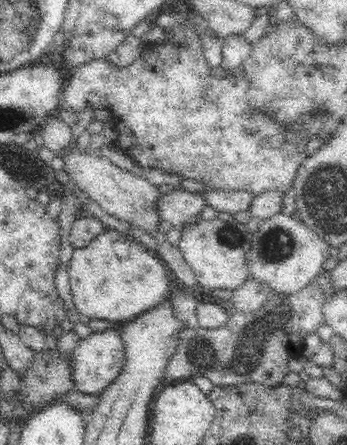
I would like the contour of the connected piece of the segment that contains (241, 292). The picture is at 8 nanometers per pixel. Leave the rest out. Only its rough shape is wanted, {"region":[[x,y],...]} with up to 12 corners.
{"region":[[257,279],[244,280],[231,294],[227,308],[252,313],[270,297]]}

